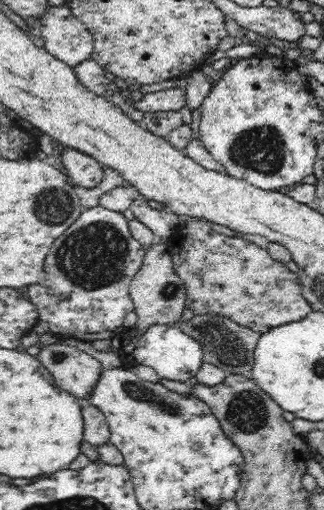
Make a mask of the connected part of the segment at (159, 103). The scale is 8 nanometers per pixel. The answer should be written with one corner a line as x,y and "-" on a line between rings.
171,88
160,92
151,92
145,96
134,96
130,103
138,110
147,113
180,111
187,104
186,90

